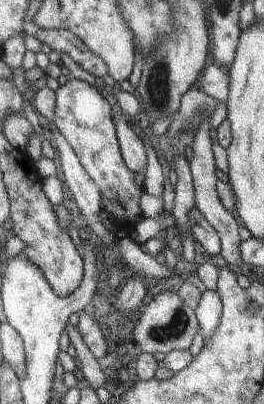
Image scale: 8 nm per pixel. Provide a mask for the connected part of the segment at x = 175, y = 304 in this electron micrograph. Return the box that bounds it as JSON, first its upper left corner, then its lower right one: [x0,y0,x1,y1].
[133,288,198,353]

